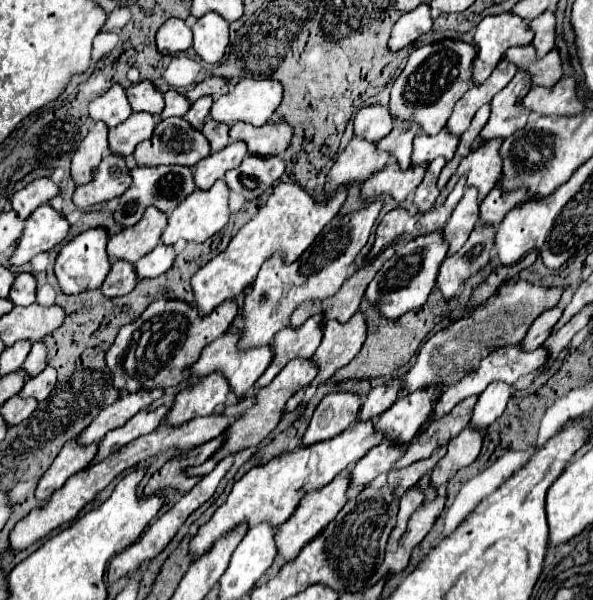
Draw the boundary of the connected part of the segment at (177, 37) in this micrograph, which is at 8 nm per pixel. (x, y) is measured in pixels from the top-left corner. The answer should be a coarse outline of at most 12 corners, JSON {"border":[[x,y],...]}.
{"border":[[169,18],[157,30],[161,54],[185,52],[191,28]]}

